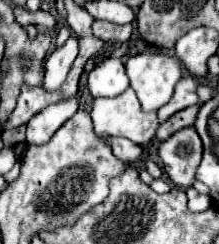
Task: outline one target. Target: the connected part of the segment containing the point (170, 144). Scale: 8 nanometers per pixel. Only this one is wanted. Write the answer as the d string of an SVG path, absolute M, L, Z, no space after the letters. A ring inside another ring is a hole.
M193 126L175 132L169 140L161 142L159 158L169 180L179 188L191 188L195 182L195 170L201 164L203 144Z

